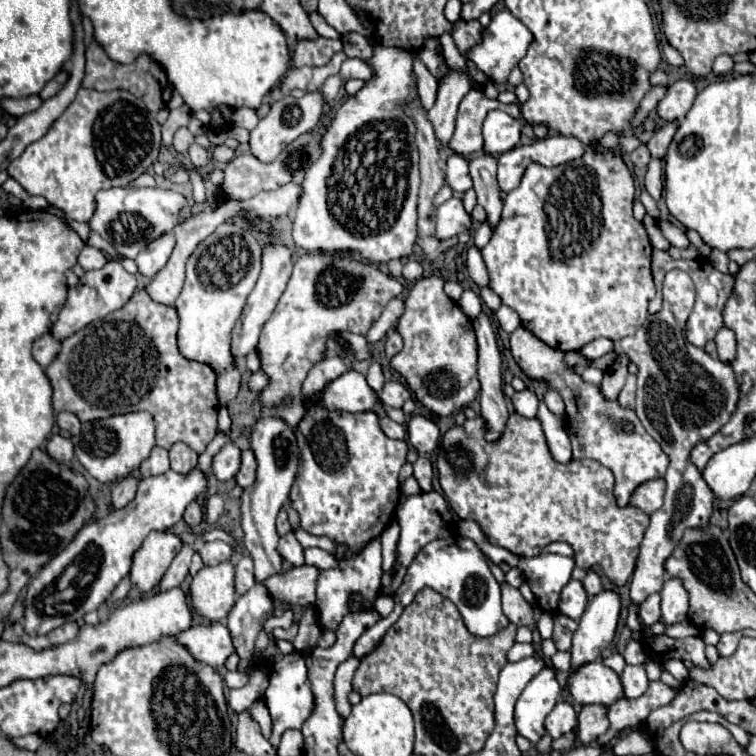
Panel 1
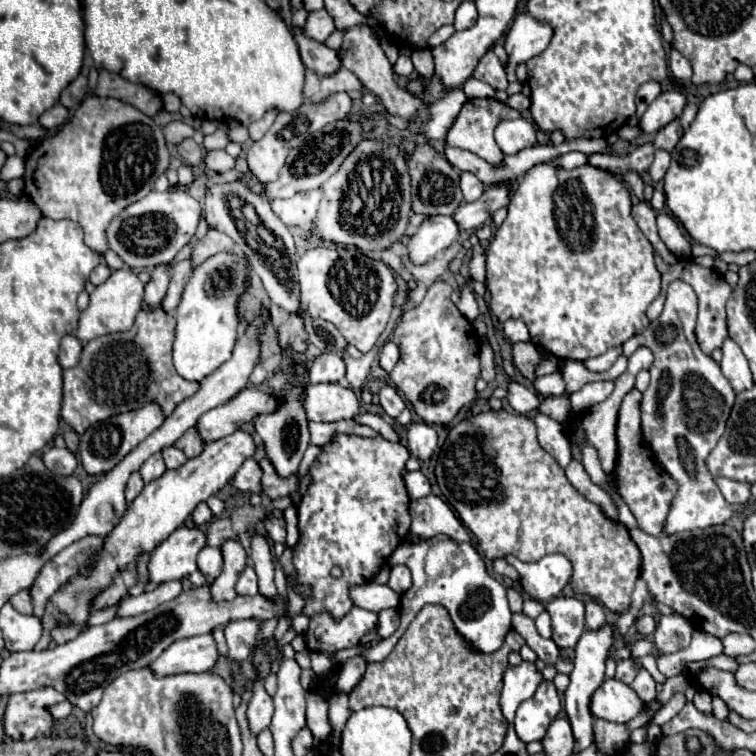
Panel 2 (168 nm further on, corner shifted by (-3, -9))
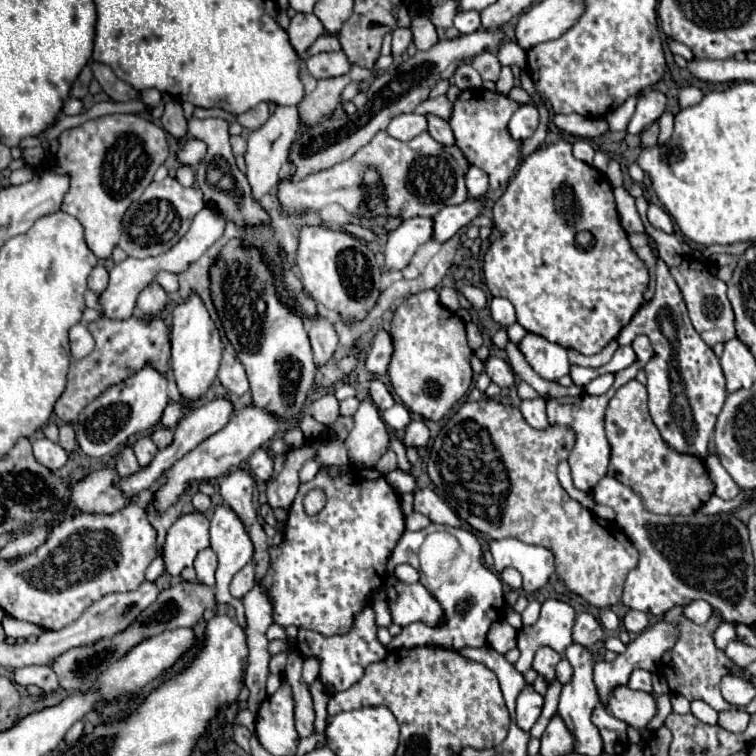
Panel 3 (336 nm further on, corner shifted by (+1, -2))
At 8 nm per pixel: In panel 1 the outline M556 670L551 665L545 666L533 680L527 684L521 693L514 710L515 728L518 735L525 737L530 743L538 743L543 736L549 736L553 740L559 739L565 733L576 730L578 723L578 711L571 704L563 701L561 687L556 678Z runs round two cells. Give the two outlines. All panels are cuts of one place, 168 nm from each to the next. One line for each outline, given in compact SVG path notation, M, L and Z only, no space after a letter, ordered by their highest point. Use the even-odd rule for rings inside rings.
M545 666L521 693L514 710L515 728L518 735L530 743L538 743L547 736L544 727L547 715L561 698L561 687L556 670Z
M562 699L558 700L551 713L547 715L544 722L547 736L553 740L559 739L565 733L576 730L578 723L578 711L571 704Z

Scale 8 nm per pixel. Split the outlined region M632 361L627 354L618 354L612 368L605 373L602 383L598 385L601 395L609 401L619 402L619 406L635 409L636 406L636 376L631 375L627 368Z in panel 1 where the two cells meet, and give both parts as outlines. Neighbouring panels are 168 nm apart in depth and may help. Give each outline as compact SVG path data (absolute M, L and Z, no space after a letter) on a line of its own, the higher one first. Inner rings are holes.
M618 354L617 360L613 363L612 368L608 369L608 372L605 373L602 383L598 385L601 390L601 395L604 399L609 401L616 401L619 393L629 372L627 368L632 361L627 356L627 354Z
M629 374L625 386L622 387L618 395L619 406L627 409L635 409L636 406L636 376Z

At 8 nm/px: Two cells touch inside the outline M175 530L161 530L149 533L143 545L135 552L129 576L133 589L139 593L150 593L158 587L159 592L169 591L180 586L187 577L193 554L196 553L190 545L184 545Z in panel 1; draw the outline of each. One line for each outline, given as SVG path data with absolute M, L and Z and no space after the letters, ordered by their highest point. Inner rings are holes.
M175 530L149 533L143 545L135 552L129 576L133 589L139 593L150 593L158 587L178 550L184 546Z
M186 544L181 550L178 550L176 557L173 559L169 569L167 569L165 576L162 577L161 581L158 583L160 593L181 585L182 581L188 575L189 566L194 553L196 553L194 548Z

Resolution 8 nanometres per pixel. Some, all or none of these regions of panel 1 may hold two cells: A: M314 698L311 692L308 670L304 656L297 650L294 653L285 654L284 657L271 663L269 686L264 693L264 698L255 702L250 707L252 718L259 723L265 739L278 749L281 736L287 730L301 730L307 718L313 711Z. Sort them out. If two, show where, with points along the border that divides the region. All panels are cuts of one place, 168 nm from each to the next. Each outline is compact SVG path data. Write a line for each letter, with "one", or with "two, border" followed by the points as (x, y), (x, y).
A: two, border (263, 699), (271, 720), (269, 739)

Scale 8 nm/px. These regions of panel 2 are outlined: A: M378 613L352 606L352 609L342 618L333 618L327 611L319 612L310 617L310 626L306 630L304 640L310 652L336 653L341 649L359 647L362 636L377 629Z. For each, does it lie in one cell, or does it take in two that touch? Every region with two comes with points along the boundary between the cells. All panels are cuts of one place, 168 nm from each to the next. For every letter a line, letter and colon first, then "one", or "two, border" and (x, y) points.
A: one

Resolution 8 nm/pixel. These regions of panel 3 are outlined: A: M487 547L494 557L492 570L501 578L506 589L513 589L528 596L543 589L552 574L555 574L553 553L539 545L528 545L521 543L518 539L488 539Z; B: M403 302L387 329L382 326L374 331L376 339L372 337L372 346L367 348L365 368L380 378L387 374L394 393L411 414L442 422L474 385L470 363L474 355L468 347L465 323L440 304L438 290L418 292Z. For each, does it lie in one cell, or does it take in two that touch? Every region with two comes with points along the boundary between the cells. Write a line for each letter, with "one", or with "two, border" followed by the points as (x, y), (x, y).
A: two, border (498, 575), (505, 568), (515, 568), (522, 577), (522, 592)
B: two, border (387, 328), (392, 346), (387, 373)

